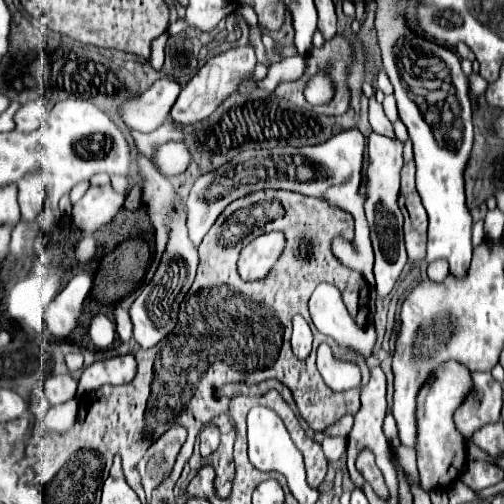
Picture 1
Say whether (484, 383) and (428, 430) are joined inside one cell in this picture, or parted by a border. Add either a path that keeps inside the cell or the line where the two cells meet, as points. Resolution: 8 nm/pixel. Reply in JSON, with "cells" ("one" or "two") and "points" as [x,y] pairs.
{"cells":"two","points":[[466,439],[457,429],[454,418],[457,409],[463,405],[465,399],[468,399],[468,396],[473,392],[472,372]]}

